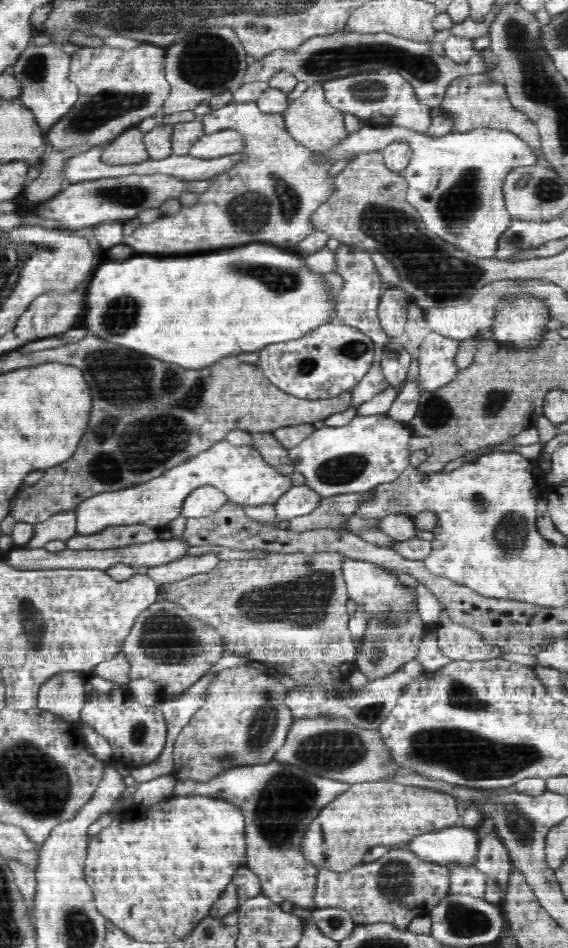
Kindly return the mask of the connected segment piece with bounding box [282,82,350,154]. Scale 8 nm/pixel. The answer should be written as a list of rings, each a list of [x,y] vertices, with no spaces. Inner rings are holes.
[[[314,82],[303,94],[289,103],[288,108],[282,112],[287,131],[300,144],[319,153],[336,147],[350,132],[345,129],[345,114],[338,108],[332,108],[325,99],[325,89],[322,83]]]

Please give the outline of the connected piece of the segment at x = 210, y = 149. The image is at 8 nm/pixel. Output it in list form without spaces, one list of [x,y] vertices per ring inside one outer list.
[[[226,129],[200,136],[200,140],[190,146],[189,154],[199,159],[213,159],[236,155],[242,148],[243,138],[238,131]]]

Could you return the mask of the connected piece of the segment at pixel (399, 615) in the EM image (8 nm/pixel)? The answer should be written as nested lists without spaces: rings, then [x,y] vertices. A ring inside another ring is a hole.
[[[345,558],[341,569],[348,589],[348,596],[366,615],[367,623],[378,622],[386,623],[386,627],[400,627],[412,615],[414,607],[418,611],[414,587],[403,584],[396,573],[389,572],[389,569],[383,565]]]

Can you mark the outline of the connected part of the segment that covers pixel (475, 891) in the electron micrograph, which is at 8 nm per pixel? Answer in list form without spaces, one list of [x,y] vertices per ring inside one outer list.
[[[455,865],[450,868],[450,872],[450,891],[448,896],[460,894],[481,899],[485,896],[487,877],[478,870],[477,866],[464,867]]]

